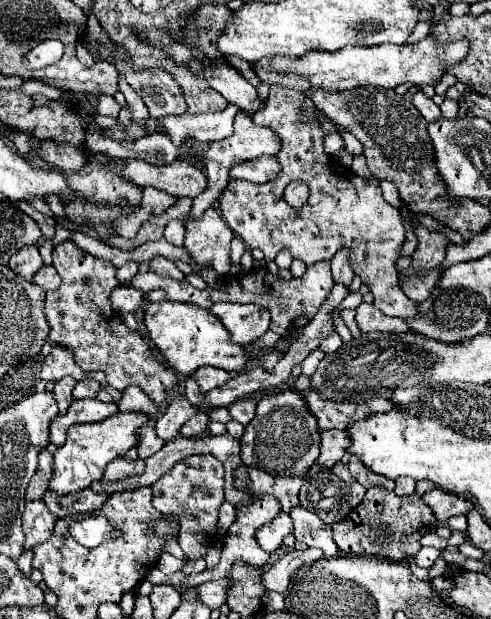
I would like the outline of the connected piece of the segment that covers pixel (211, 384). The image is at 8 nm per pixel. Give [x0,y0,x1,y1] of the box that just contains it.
[191,366,231,394]

